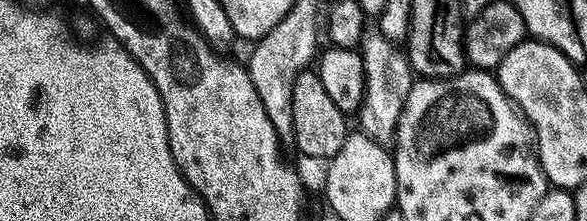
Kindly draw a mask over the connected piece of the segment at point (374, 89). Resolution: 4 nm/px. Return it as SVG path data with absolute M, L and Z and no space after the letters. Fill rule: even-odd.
M379 32L365 34L360 44L360 54L365 61L366 93L358 111L363 134L376 142L388 145L397 136L399 119L402 116L406 99L416 82L416 76L407 54Z

